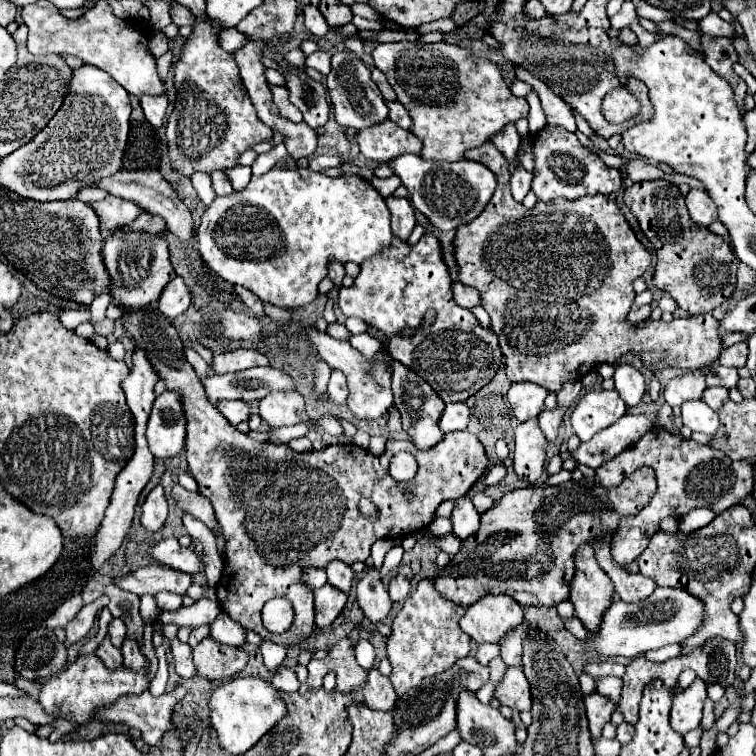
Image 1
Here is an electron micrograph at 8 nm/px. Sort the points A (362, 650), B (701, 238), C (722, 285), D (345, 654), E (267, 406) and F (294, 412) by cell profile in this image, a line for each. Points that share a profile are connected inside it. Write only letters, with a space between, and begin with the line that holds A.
A
B C
D
E F

